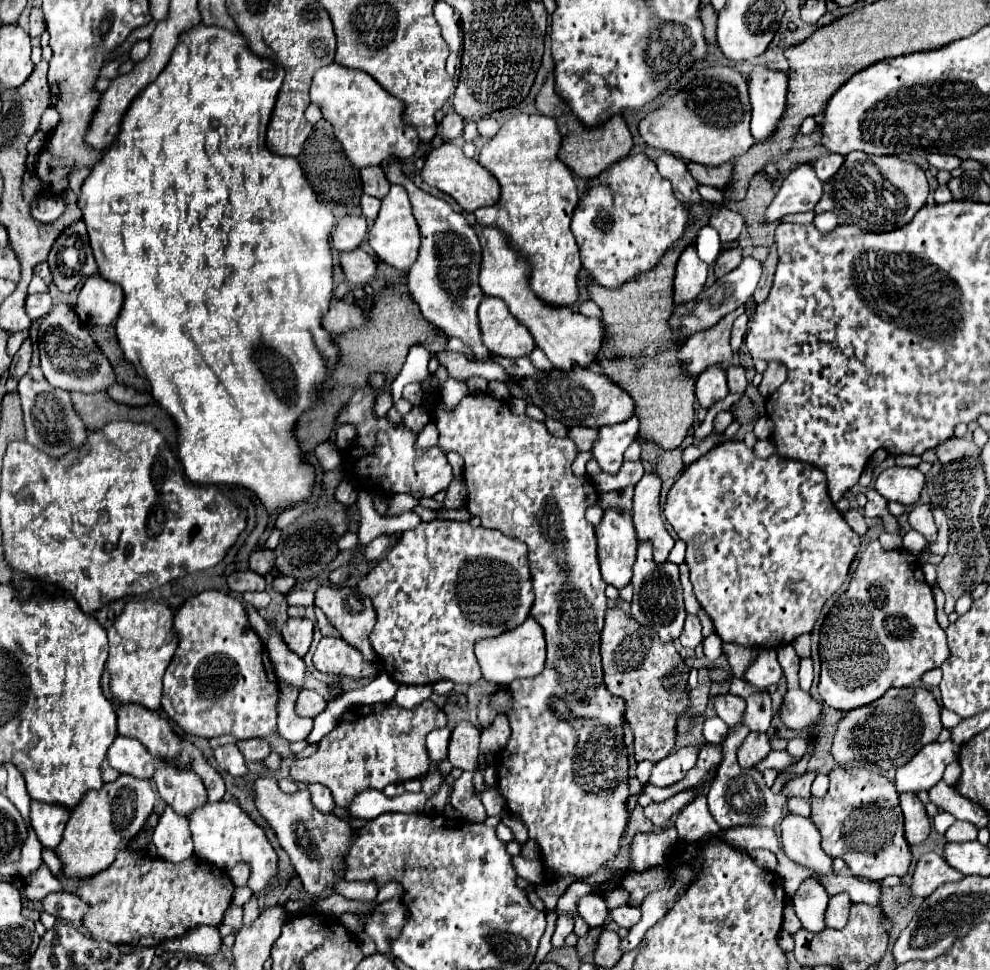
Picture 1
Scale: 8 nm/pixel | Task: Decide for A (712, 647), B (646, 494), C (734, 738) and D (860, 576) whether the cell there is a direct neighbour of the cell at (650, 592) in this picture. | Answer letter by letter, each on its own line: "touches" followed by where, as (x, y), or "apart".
A: apart
B: touches (652, 552)
C: apart
D: apart

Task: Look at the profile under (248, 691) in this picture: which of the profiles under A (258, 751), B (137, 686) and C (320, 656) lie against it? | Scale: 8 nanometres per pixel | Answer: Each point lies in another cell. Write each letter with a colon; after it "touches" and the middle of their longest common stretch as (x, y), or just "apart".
A: touches (252, 737)
B: touches (170, 660)
C: apart

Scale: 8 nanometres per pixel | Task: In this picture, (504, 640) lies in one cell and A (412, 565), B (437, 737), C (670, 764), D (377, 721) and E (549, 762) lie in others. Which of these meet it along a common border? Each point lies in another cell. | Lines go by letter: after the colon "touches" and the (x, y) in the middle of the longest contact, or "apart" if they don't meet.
A: touches (491, 636)
B: apart
C: apart
D: apart
E: touches (545, 652)

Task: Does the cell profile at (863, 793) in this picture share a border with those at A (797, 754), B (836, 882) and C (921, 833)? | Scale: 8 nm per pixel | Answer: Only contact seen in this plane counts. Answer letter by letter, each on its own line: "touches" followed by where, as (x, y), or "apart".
A: apart
B: touches (862, 878)
C: touches (903, 822)

